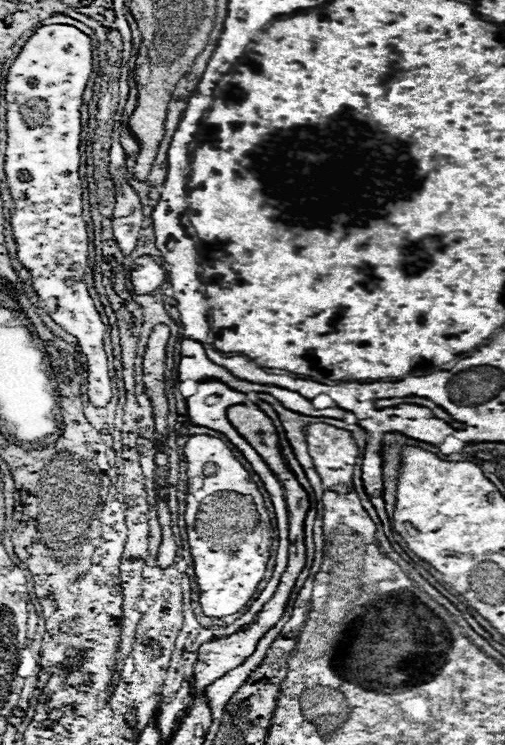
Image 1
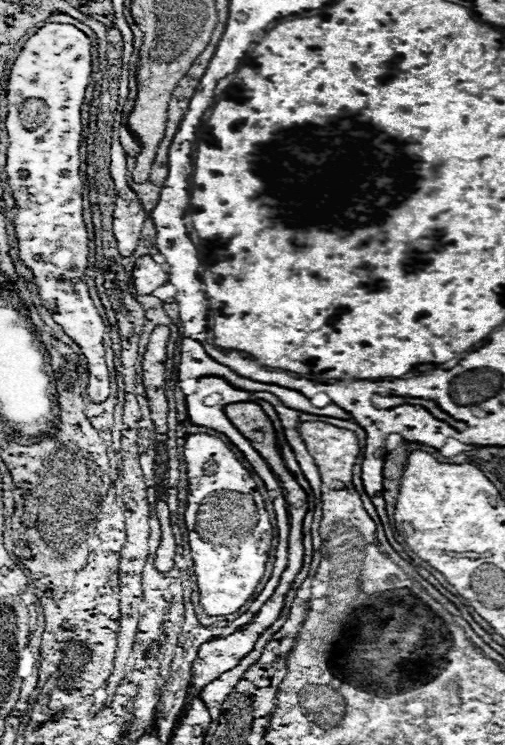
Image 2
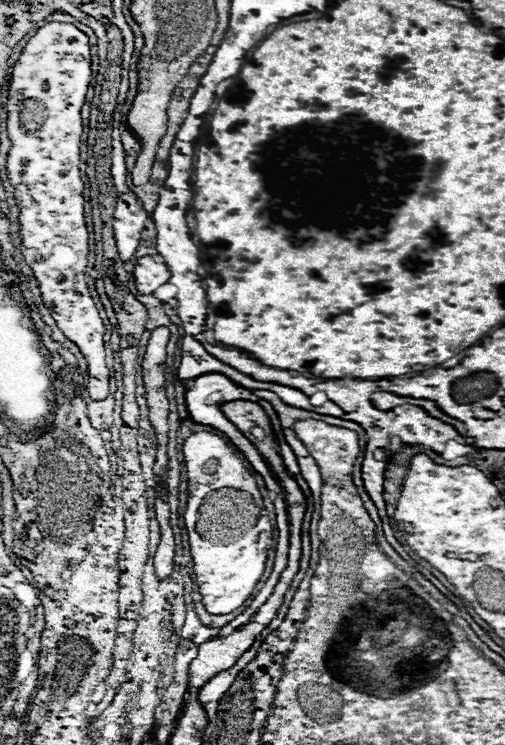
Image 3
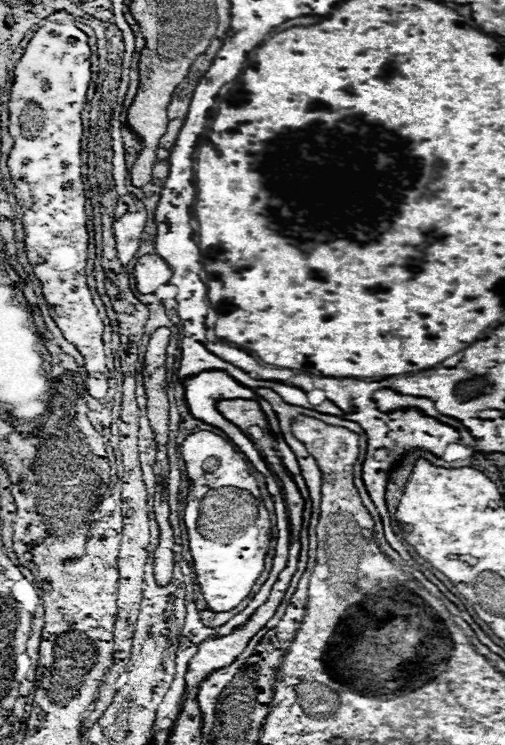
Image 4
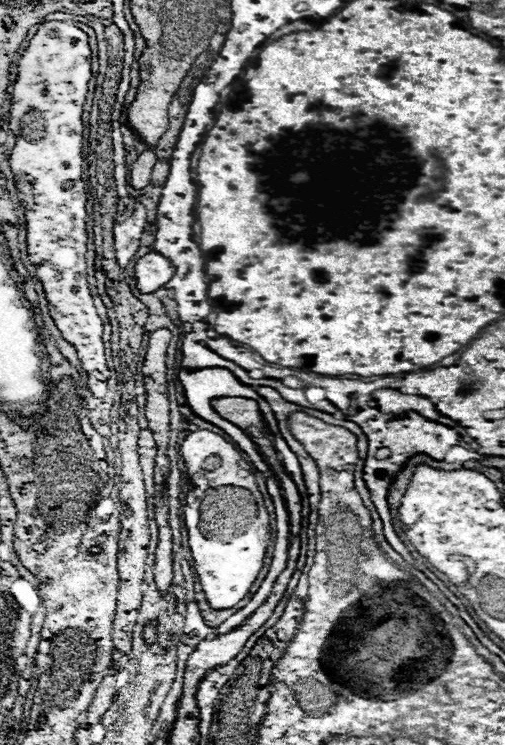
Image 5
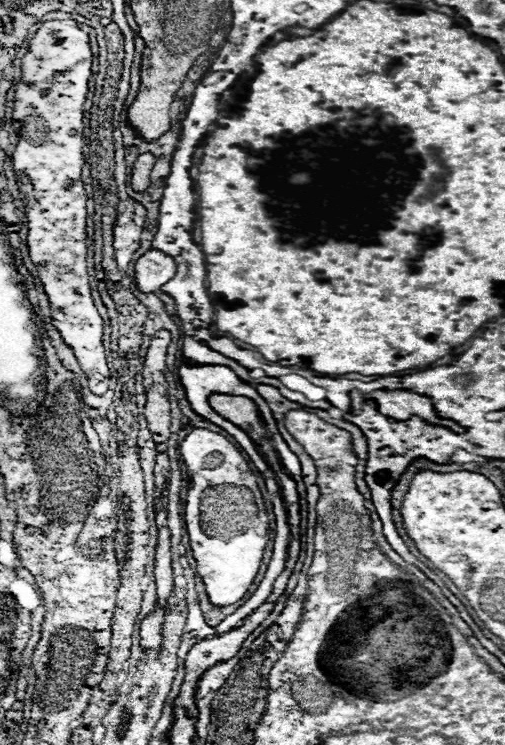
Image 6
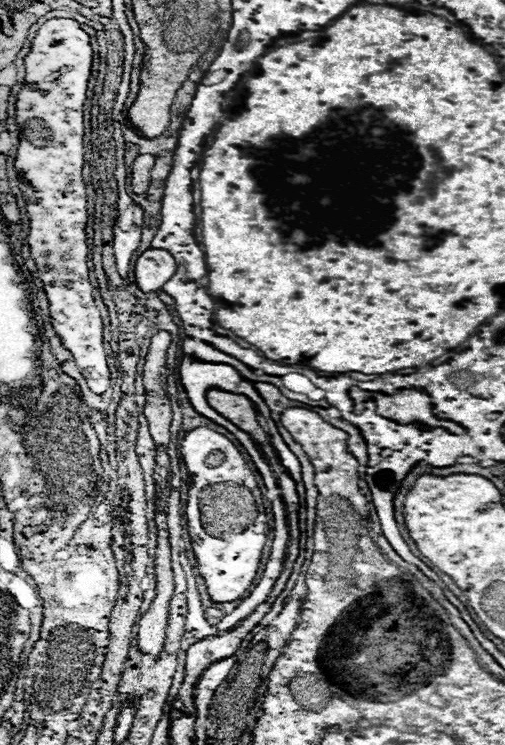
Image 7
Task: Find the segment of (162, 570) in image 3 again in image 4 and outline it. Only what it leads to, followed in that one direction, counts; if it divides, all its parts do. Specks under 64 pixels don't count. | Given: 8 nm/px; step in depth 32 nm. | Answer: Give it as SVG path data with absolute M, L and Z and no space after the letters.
M158 544L156 556L154 556L154 576L158 584L168 584L172 580L172 568L174 568L174 544Z

